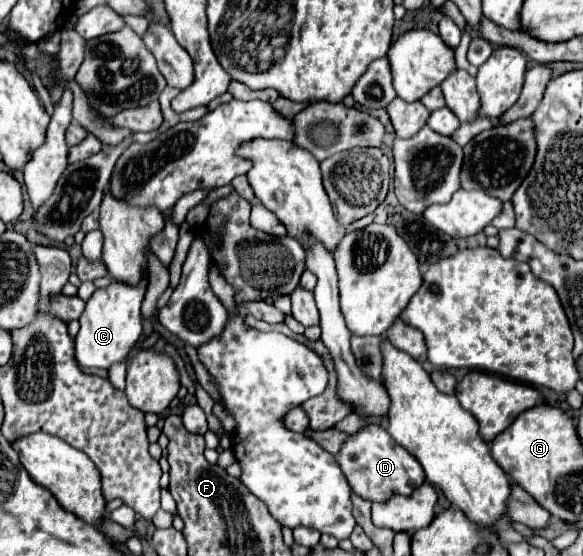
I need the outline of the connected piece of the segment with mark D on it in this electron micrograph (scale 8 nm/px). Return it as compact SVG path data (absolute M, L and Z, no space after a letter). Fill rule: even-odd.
M364 425L356 433L348 435L336 455L338 465L352 489L362 499L386 503L392 495L410 495L416 487L424 483L422 467L410 459L410 453L404 447L398 447L394 439L390 439L388 431L380 425Z

